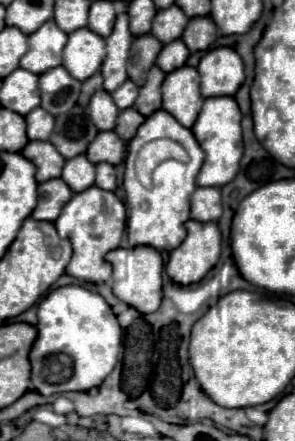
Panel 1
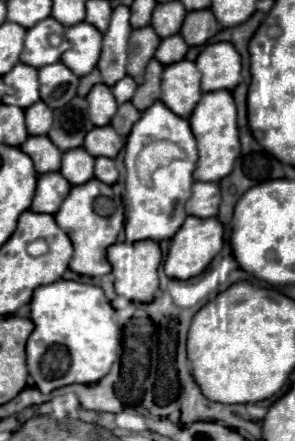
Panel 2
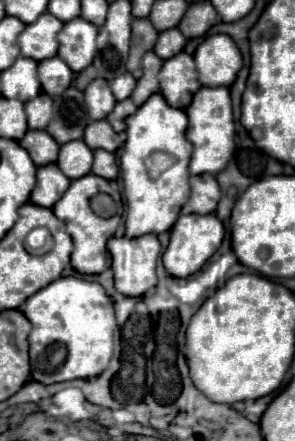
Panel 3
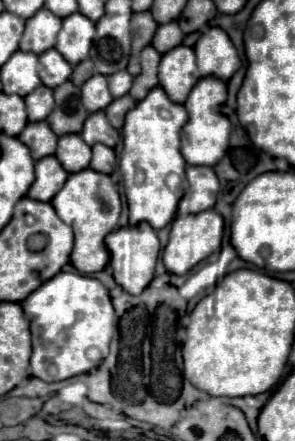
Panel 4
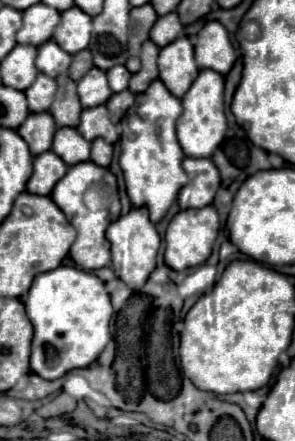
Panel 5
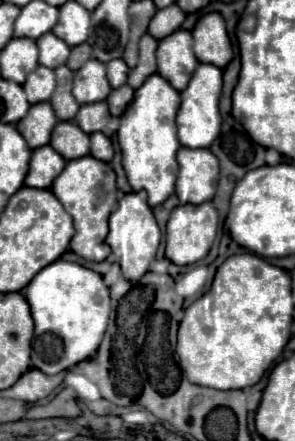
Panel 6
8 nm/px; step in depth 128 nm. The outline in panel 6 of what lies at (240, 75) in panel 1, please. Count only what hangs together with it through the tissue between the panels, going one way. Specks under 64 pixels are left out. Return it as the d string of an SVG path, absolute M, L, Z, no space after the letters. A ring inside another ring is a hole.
M210 12L202 16L192 30L194 36L194 54L198 62L216 64L218 68L226 68L232 60L232 44L226 32L224 18L218 12Z

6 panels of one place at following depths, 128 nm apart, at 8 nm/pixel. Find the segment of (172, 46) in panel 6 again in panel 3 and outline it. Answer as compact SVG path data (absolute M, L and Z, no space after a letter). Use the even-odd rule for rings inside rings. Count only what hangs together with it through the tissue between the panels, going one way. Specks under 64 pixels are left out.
M180 52L164 62L160 70L160 94L172 108L186 110L198 88L200 82L192 56Z

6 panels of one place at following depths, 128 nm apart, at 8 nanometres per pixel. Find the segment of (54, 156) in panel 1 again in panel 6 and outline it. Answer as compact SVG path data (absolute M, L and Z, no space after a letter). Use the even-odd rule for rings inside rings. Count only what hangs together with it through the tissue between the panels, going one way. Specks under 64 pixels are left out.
M50 102L48 104L34 104L34 106L30 106L28 116L24 120L20 120L20 124L16 124L16 128L24 136L28 146L32 150L36 150L36 148L48 144L56 122L58 120L56 120L56 114L52 112Z

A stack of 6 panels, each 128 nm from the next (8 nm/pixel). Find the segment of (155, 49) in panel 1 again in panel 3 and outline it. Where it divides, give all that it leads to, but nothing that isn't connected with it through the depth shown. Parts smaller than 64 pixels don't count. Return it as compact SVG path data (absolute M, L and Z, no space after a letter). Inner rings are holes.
M148 18L132 22L132 44L130 44L130 58L128 58L128 72L136 78L142 76L142 56L154 48L158 40L156 28Z

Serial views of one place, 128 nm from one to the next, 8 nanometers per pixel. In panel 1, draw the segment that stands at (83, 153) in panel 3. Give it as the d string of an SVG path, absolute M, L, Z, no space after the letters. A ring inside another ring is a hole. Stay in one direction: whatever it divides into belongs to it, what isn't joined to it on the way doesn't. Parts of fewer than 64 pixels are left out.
M76 156L68 160L62 172L62 180L72 188L74 194L94 186L94 176L96 176L96 166L86 156Z

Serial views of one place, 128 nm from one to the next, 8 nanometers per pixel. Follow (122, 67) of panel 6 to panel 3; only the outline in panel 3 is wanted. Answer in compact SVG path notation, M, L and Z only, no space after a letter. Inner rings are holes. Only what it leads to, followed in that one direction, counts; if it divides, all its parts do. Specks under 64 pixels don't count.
M128 72L120 74L116 80L110 82L110 88L112 88L116 100L126 100L126 98L132 94L134 86L136 86L136 80L134 80L134 76L128 74Z

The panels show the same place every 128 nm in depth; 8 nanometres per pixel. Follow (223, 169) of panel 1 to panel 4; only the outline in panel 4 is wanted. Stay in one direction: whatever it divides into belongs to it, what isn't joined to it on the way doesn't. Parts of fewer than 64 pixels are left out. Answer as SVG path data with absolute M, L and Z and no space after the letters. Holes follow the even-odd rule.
M212 76L202 78L196 88L192 88L184 108L188 110L188 122L182 128L182 156L190 166L210 166L214 168L226 154L230 142L230 120L222 114L222 106L226 102L226 82L216 80Z

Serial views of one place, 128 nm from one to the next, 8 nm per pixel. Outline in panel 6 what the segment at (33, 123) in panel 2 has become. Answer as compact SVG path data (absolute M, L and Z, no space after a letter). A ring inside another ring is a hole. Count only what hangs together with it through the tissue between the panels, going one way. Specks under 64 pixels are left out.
M38 66L36 72L28 74L28 80L22 84L28 102L30 104L38 104L38 102L48 102L54 88L56 88L56 78L54 78L54 70Z

